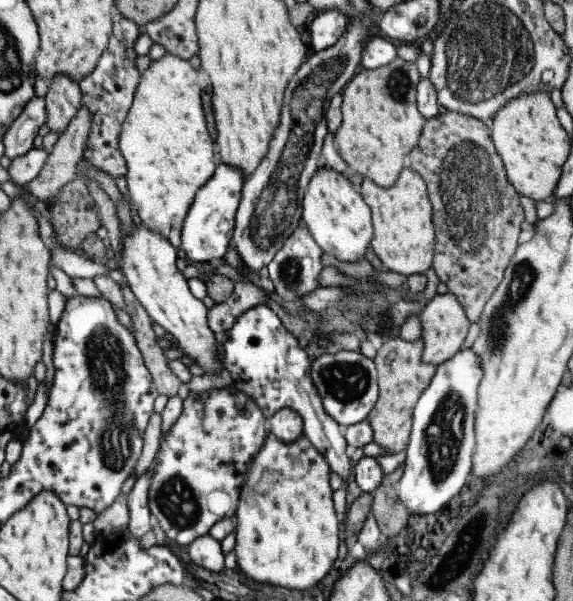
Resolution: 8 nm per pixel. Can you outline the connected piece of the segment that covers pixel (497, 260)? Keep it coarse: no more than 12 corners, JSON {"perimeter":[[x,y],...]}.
{"perimeter":[[480,119],[425,121],[407,164],[433,269],[476,323],[524,209]]}

